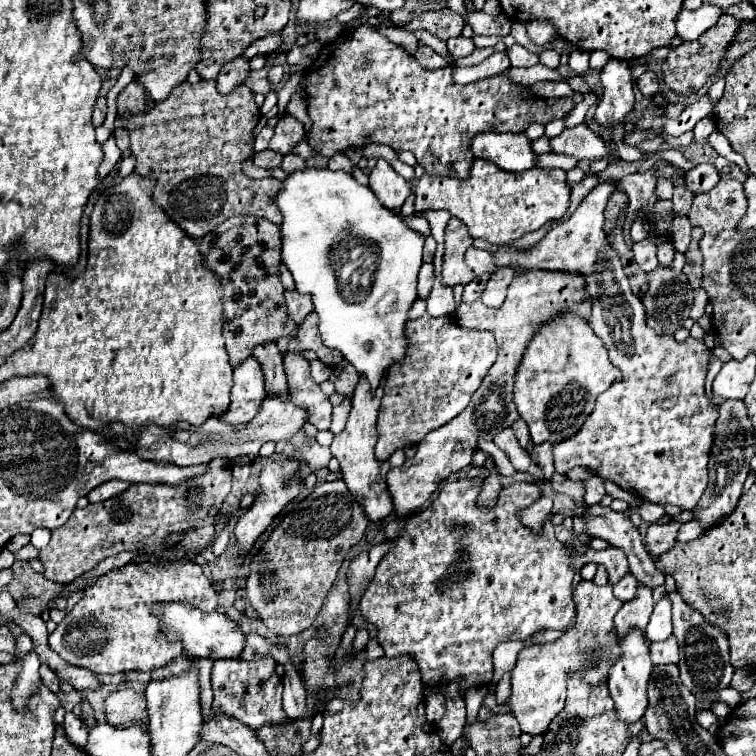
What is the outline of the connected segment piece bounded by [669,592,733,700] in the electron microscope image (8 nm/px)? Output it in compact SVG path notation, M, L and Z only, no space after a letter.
M679 592L669 594L671 602L673 602L673 628L675 628L675 636L679 640L679 650L681 650L681 660L679 660L679 672L681 672L681 680L683 684L693 692L695 698L707 698L707 700L717 700L719 690L727 688L733 676L733 666L729 662L729 644L725 634L713 626L707 624L705 618L689 608Z

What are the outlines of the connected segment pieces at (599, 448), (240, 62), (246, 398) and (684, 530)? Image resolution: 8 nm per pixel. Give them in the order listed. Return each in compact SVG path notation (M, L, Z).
M611 182L599 184L573 212L567 222L555 224L547 236L531 250L515 250L503 246L495 258L499 264L521 264L521 268L577 272L585 276L585 292L593 302L589 324L609 350L609 360L623 374L623 380L613 384L597 398L595 410L585 424L569 440L553 444L555 470L565 474L573 466L591 470L603 480L611 480L619 488L653 504L673 504L681 510L691 510L707 488L707 462L713 446L713 428L717 422L717 406L705 394L705 376L711 360L709 348L695 338L677 342L673 336L659 336L645 324L645 308L631 292L629 280L623 272L621 258L603 232L603 212L615 186Z
M235 58L229 64L225 64L219 72L217 78L217 90L227 96L229 92L233 92L233 88L237 88L237 84L243 84L249 76L249 60L247 58Z
M247 358L241 366L233 370L233 390L231 390L231 404L229 410L217 416L219 420L235 426L249 422L261 408L265 398L265 382L263 370L255 358Z
M691 520L691 522L687 522L687 524L683 524L683 526L679 528L677 540L679 540L679 542L689 542L689 540L699 538L703 532L705 532L705 530L701 530L701 528L699 528L699 524L697 524L695 520Z

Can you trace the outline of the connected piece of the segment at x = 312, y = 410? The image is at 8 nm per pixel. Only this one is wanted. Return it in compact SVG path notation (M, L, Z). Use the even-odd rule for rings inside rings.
M287 352L283 356L283 362L285 362L285 374L293 402L297 402L299 408L307 410L307 420L317 430L329 430L333 406L327 394L311 378L309 360L305 360L301 354Z

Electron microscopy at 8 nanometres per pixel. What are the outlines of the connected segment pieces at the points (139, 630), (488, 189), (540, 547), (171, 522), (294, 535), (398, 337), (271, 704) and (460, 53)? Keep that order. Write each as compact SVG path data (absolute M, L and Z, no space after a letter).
M189 558L175 562L131 562L121 570L109 572L87 588L87 594L75 604L75 608L65 618L77 618L71 624L59 624L49 634L49 646L65 658L69 664L77 664L95 674L117 674L117 672L151 672L153 668L165 666L175 656L183 654L181 640L169 640L161 632L161 622L151 614L151 606L159 602L185 602L203 612L213 612L217 608L217 592L213 590L209 578L203 574L201 566Z
M475 160L471 168L471 178L457 180L457 178L437 178L431 174L423 174L415 184L415 210L447 210L451 216L465 222L469 228L471 238L483 238L491 244L509 244L515 238L521 238L527 232L539 230L547 220L561 218L569 208L569 194L571 188L565 182L565 172L557 168L531 168L525 172L505 172L487 160Z
M463 478L463 480L455 480L455 482L445 482L441 484L441 490L437 494L437 498L433 500L433 504L417 514L411 514L407 518L397 518L391 524L391 530L395 530L395 544L393 548L383 556L383 560L377 566L377 572L371 580L371 584L367 586L365 594L361 596L361 614L363 618L377 626L377 640L383 646L385 654L389 658L407 654L413 656L413 660L417 660L419 672L421 672L421 680L425 686L441 690L443 686L447 686L449 682L457 682L461 678L467 680L467 686L471 684L491 684L493 680L493 650L497 648L499 642L507 642L507 640L527 640L529 636L533 636L537 630L543 628L553 628L553 630L565 630L573 616L575 616L575 604L571 598L571 580L573 580L573 570L569 568L569 556L567 556L567 548L553 534L553 524L551 524L551 516L547 518L545 526L543 526L543 534L533 534L529 528L525 528L519 518L517 518L517 510L519 508L527 508L531 506L539 496L541 490L537 484L527 484L527 482L515 482L507 488L501 490L497 506L491 510L483 510L477 506L477 494L481 490L481 484L473 484L471 478Z
M213 458L205 476L183 480L177 486L131 484L115 498L75 510L65 526L51 532L51 542L41 550L39 560L45 566L45 578L69 584L101 560L125 550L145 548L149 554L161 556L165 554L163 540L173 532L185 532L179 548L187 552L207 548L215 534L215 514L231 490L231 468L225 468L225 464L229 464L227 458Z
M343 480L325 482L323 486L315 488L313 494L307 496L307 500L301 502L301 506L305 506L305 510L287 514L281 520L281 524L273 530L273 534L269 536L263 550L257 556L253 556L253 560L249 562L251 576L249 576L247 588L245 588L247 600L259 612L265 626L271 632L275 632L277 636L299 634L313 624L315 616L319 614L319 610L323 606L323 600L325 600L329 588L335 582L335 576L341 568L341 562L343 562L345 554L353 546L359 544L359 540L363 538L365 528L369 524L369 520L363 514L359 502L351 496L351 492L347 490Z
M307 168L283 180L283 192L275 198L283 212L281 256L293 274L295 288L311 294L319 316L319 332L327 348L339 350L347 362L363 374L373 392L393 364L401 364L409 346L405 336L407 312L417 300L417 274L423 264L423 234L411 230L393 210L385 208L369 186L361 186L351 174L329 168Z
M236 658L215 660L211 670L211 688L213 688L213 712L231 716L241 724L249 726L251 730L289 722L281 706L283 684L281 678L275 674L273 658L261 658L253 662Z
M457 36L457 38L449 38L449 40L447 40L447 48L449 48L451 56L457 60L457 58L469 56L469 54L475 50L475 44L473 44L471 38Z

